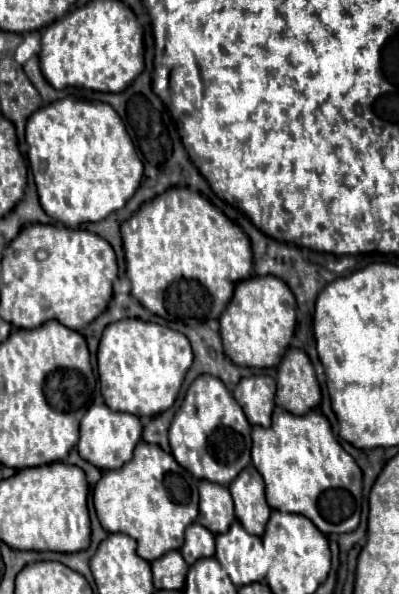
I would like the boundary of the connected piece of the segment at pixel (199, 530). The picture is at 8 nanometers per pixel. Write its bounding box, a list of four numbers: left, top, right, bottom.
[181,522,215,564]

